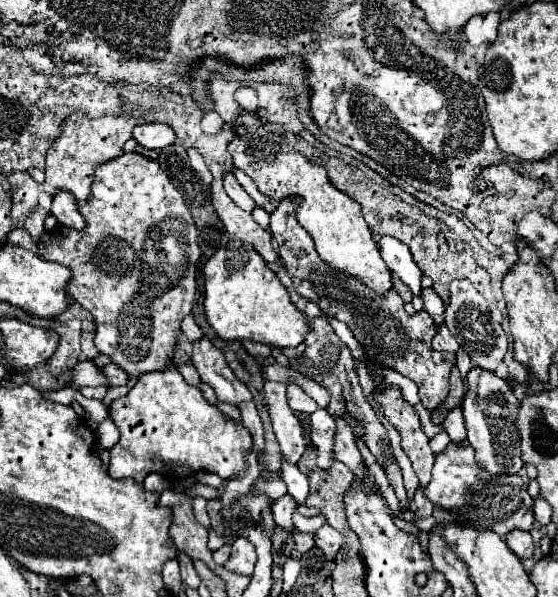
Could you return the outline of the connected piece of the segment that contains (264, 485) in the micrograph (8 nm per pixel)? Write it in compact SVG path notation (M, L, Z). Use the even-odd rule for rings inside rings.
M272 478L270 482L264 482L264 480L258 480L258 482L256 482L256 488L258 488L260 492L268 494L268 496L270 496L272 500L280 498L282 494L286 494L286 486L284 486L284 482L282 482L280 478Z

